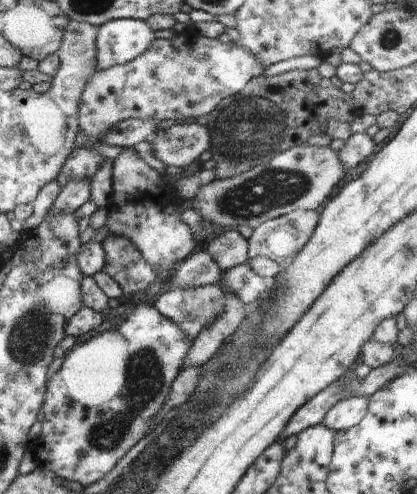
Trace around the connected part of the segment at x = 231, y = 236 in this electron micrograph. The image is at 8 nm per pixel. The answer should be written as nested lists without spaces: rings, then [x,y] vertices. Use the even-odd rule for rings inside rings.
[[[224,229],[217,232],[206,250],[210,256],[217,262],[222,272],[227,271],[236,265],[248,263],[248,245],[247,240],[240,235],[238,230]]]

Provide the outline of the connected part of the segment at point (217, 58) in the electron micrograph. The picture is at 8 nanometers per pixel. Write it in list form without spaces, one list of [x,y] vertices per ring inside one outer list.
[[[184,35],[158,39],[140,56],[123,65],[97,70],[86,83],[79,104],[79,129],[89,136],[90,143],[100,141],[105,132],[126,119],[158,121],[172,118],[182,122],[196,120],[211,112],[228,96],[238,94],[251,78],[263,75],[265,66],[247,48],[233,43],[221,43],[218,38],[200,36],[197,40]]]

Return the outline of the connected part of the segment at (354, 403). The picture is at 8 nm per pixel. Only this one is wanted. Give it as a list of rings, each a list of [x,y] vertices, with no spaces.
[[[348,396],[340,399],[328,410],[322,424],[335,431],[348,430],[364,418],[368,405],[368,397]]]

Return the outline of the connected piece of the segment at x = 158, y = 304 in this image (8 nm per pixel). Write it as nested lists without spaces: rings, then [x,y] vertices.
[[[218,284],[185,289],[169,288],[153,304],[156,310],[173,323],[193,342],[203,328],[225,311],[225,292]]]

